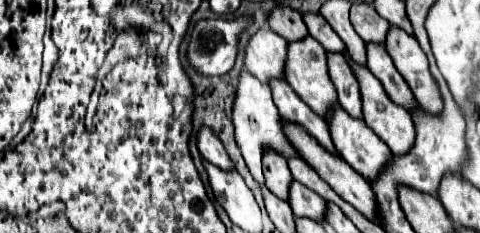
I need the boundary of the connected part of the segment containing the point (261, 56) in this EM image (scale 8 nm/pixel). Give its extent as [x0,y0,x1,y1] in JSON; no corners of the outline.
[245,30,287,82]

